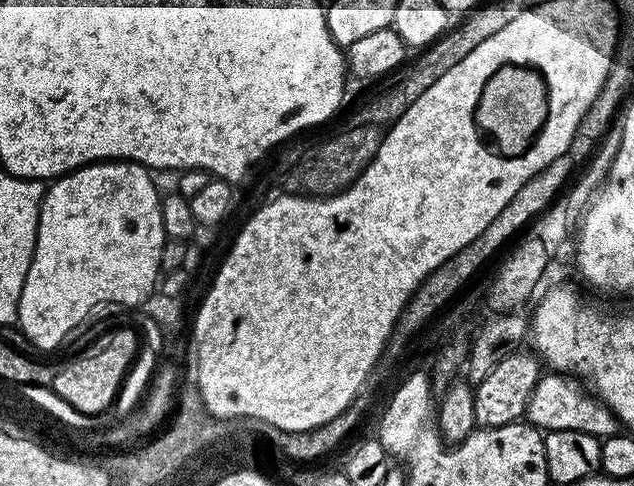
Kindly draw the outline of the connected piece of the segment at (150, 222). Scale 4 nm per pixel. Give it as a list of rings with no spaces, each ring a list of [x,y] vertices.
[[[101,161],[87,163],[76,171],[69,171],[61,175],[45,190],[44,199],[40,202],[40,216],[36,230],[36,244],[30,261],[30,269],[26,273],[26,281],[22,285],[22,293],[16,310],[16,323],[20,331],[40,351],[52,351],[99,303],[121,303],[124,307],[139,308],[149,295],[157,290],[158,280],[161,278],[160,258],[166,242],[164,226],[162,225],[161,192],[156,192],[156,183],[151,179],[149,168],[131,161]]]

